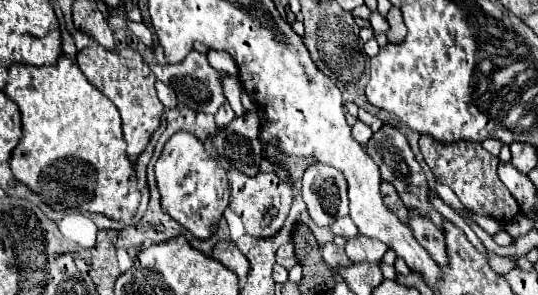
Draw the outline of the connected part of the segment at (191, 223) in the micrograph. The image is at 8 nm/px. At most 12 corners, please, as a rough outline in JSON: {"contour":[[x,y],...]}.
{"contour":[[177,132],[155,178],[161,208],[195,238],[215,234],[227,174]]}

